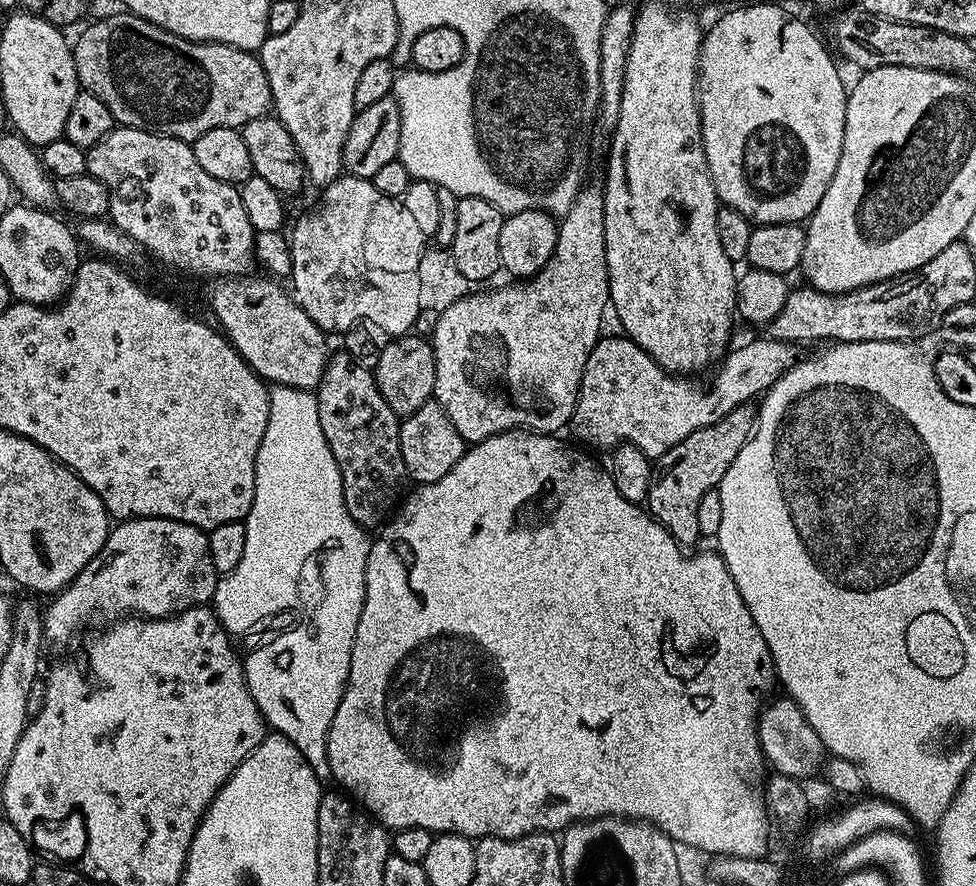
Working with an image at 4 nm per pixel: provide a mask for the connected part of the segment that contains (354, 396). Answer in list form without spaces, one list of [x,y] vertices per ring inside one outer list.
[[[343,350],[337,352],[324,367],[320,385],[314,389],[318,418],[342,474],[350,518],[365,530],[376,530],[389,519],[402,496],[400,479],[406,476],[400,445],[402,420],[382,398],[373,369],[354,362]]]

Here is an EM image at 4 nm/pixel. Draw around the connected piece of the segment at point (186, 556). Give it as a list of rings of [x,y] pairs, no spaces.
[[[137,516],[125,520],[109,531],[102,550],[98,550],[95,558],[76,575],[67,588],[51,597],[52,605],[43,609],[45,641],[49,645],[64,644],[75,632],[82,631],[84,624],[91,620],[104,620],[107,616],[116,618],[121,614],[131,614],[136,618],[150,620],[177,616],[179,612],[207,605],[216,592],[217,579],[218,573],[210,558],[208,532],[205,529],[157,516]]]

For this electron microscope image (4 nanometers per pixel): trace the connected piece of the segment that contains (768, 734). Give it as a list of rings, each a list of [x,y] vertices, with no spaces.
[[[787,694],[778,696],[765,703],[756,722],[756,733],[760,739],[760,749],[764,751],[764,759],[773,771],[797,781],[815,777],[826,760],[825,746],[792,697]]]

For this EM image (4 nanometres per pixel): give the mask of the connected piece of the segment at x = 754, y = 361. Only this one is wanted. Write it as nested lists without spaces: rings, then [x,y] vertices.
[[[623,334],[605,335],[594,346],[584,367],[574,414],[570,421],[571,431],[576,431],[588,444],[601,444],[605,450],[623,442],[638,446],[638,450],[642,450],[650,458],[658,458],[666,454],[666,450],[678,446],[682,438],[694,434],[694,430],[718,422],[739,404],[755,401],[801,359],[802,352],[797,345],[771,338],[763,339],[752,340],[741,348],[733,347],[715,365],[711,374],[692,375],[667,372],[662,366],[658,366],[658,362],[654,362],[654,358],[650,358],[650,354],[646,354],[646,350],[639,348]]]

